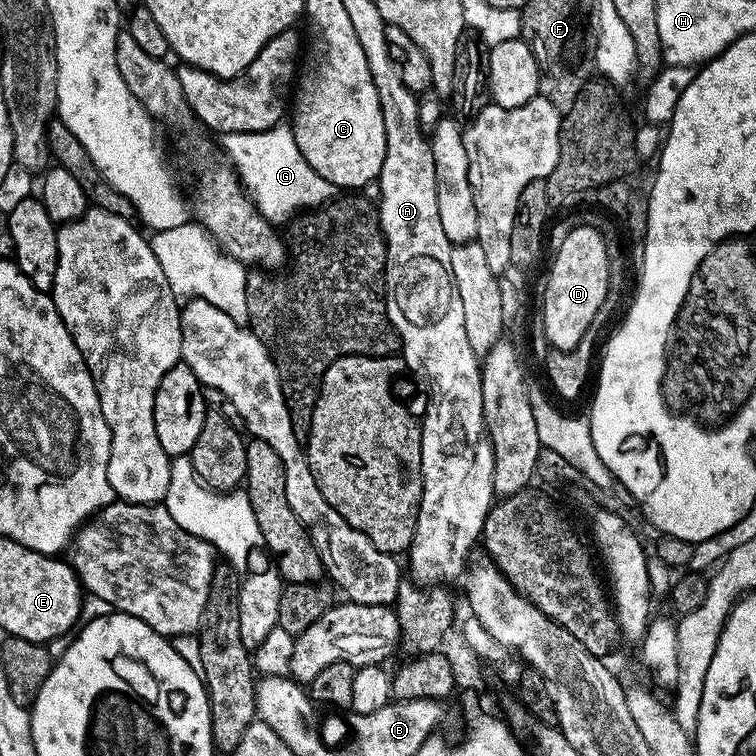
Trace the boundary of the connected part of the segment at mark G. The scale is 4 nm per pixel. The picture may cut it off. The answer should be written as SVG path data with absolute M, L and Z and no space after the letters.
M281 122L261 132L229 132L223 140L223 151L234 165L244 191L273 226L287 225L297 214L319 208L333 199L332 184L302 158L302 150L298 150L298 142L294 142L294 134L287 123Z

